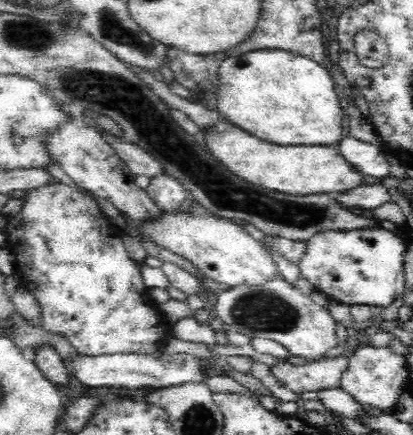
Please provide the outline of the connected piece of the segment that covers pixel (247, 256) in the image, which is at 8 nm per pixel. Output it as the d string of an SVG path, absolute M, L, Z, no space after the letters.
M162 212L156 214L160 220L152 222L138 222L138 230L150 238L151 243L171 250L174 255L190 261L205 278L212 278L226 286L238 286L241 284L261 285L276 276L280 272L266 251L266 247L254 240L250 234L244 232L243 226L229 219L218 218L214 214L202 216L198 212Z

